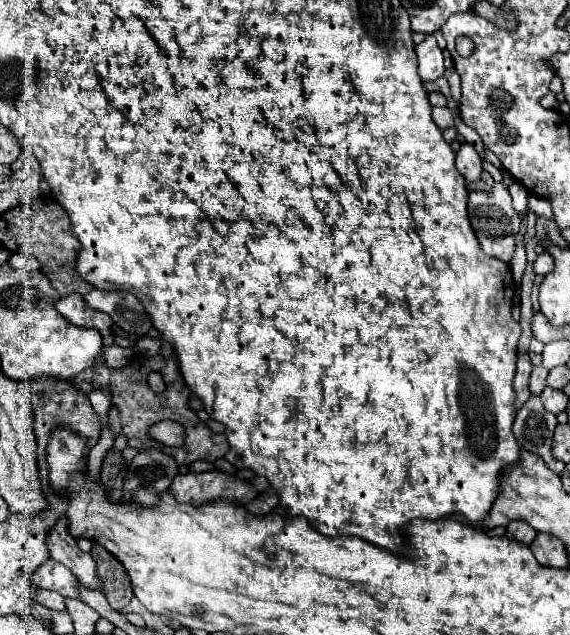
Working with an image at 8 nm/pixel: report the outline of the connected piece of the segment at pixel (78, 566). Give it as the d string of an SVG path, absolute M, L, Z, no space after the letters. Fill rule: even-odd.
M65 517L59 519L59 523L53 527L53 531L49 531L47 547L49 547L51 557L55 561L63 563L65 567L69 567L71 573L79 579L79 583L83 583L83 587L93 589L93 591L103 591L103 583L97 575L93 555L83 553L77 547L77 541L73 539L73 535L67 529Z

